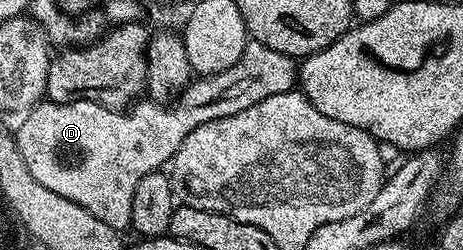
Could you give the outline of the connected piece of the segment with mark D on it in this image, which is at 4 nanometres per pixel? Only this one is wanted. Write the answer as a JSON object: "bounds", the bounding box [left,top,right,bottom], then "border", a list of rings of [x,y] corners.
{"bounds":[16,39,298,231],"border":[[[250,39],[244,47],[244,55],[240,55],[240,59],[236,59],[228,71],[191,80],[177,94],[178,102],[175,105],[164,105],[161,100],[142,99],[125,111],[119,111],[91,101],[73,101],[61,105],[49,99],[43,100],[21,118],[22,126],[16,129],[18,150],[36,183],[48,187],[48,191],[56,191],[56,195],[64,195],[64,199],[72,199],[72,203],[84,207],[84,211],[92,211],[92,215],[108,223],[108,227],[122,231],[130,225],[136,183],[140,183],[144,175],[159,172],[162,164],[165,161],[167,164],[177,153],[180,143],[184,143],[189,133],[209,121],[236,115],[272,95],[291,92],[295,88],[298,71],[295,58],[272,51],[272,47],[264,47],[264,43]]]}

